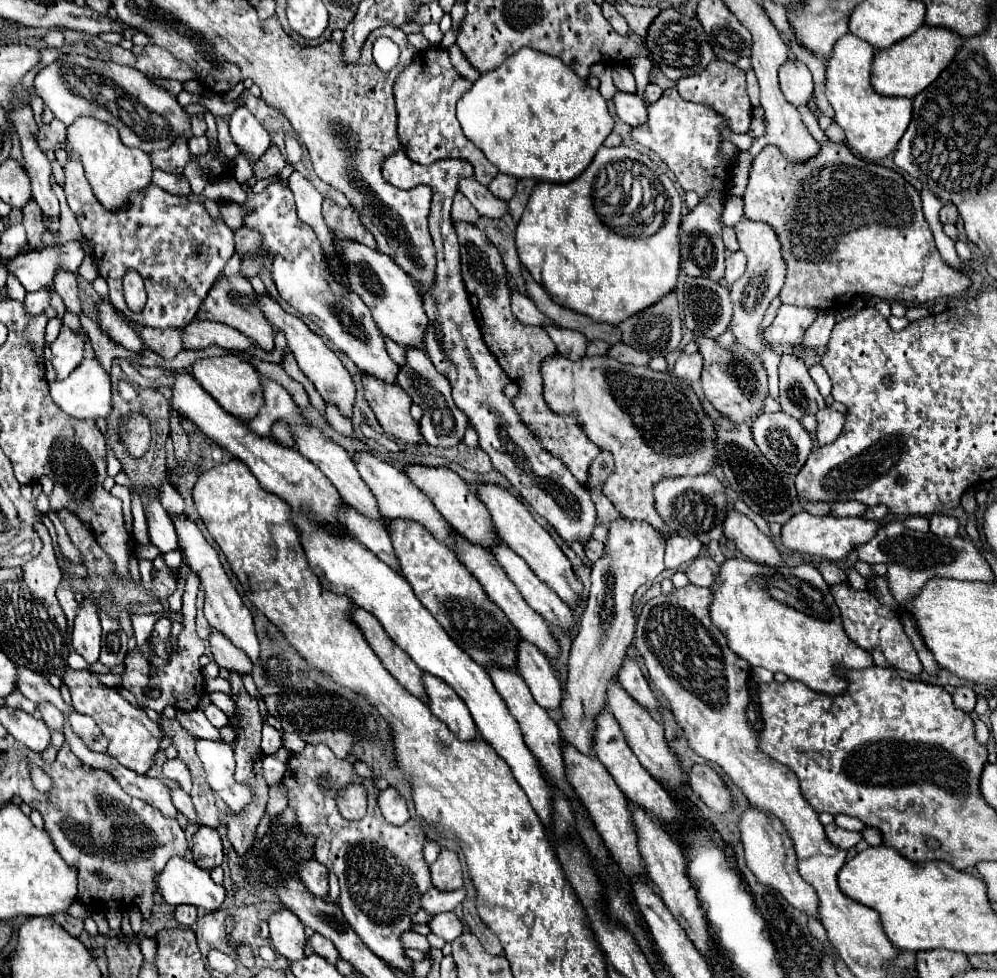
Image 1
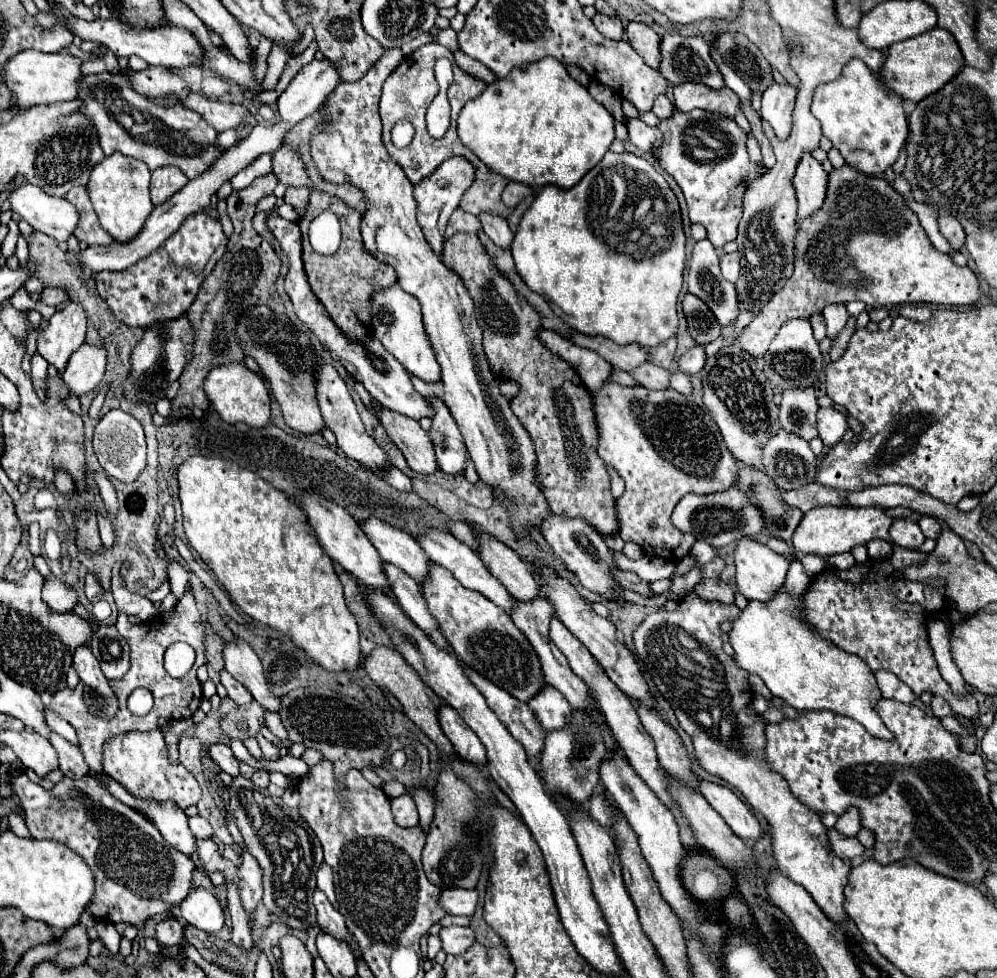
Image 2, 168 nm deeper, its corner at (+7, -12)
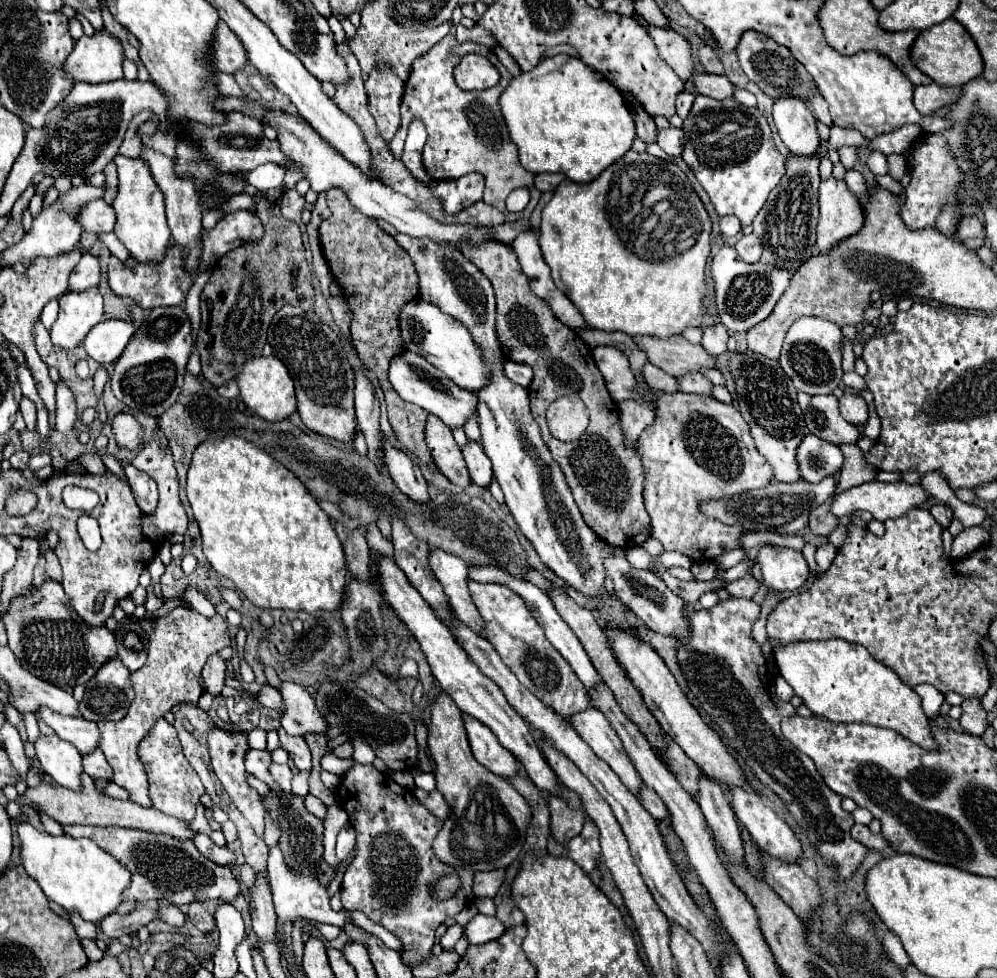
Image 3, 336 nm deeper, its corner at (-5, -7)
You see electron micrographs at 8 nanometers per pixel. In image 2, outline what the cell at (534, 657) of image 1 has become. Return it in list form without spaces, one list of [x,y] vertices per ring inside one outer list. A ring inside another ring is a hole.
[[[544,687],[532,701],[528,701],[528,705],[532,707],[546,731],[564,727],[564,723],[568,723],[574,711],[564,699],[564,695],[560,695],[560,691],[556,691],[554,687]]]

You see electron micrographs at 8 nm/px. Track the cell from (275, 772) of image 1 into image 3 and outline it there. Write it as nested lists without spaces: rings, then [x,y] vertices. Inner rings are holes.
[[[272,764],[270,766],[270,774],[272,778],[278,782],[278,786],[282,790],[290,790],[290,778],[292,778],[292,770],[288,764]]]

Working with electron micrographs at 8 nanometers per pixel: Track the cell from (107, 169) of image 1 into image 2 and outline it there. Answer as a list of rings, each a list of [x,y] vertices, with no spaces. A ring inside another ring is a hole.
[[[122,153],[104,157],[104,161],[92,169],[92,175],[88,181],[88,197],[94,205],[100,225],[116,241],[128,243],[128,239],[140,233],[140,227],[144,227],[148,215],[154,209],[150,201],[150,169],[136,159],[124,157]]]

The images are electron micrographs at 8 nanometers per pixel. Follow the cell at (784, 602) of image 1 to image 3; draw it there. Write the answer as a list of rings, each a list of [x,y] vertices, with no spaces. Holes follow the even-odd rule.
[[[808,640],[808,642],[786,642],[772,648],[774,660],[778,666],[780,676],[792,686],[794,694],[804,700],[804,704],[812,710],[812,714],[824,716],[830,722],[866,722],[882,728],[890,728],[904,738],[916,742],[924,750],[934,750],[934,738],[928,730],[928,718],[920,708],[918,694],[900,682],[896,678],[896,672],[888,670],[882,662],[876,662],[876,658],[860,644],[852,644],[846,640]]]

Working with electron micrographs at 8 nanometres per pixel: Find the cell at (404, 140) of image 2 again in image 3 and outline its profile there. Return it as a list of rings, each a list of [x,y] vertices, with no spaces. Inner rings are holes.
[[[414,118],[410,128],[408,128],[408,136],[406,136],[406,146],[404,146],[404,152],[402,152],[402,162],[406,164],[406,168],[424,184],[428,184],[428,174],[422,166],[422,160],[420,160],[420,154],[422,154],[422,148],[424,148],[424,142],[426,142],[426,126],[420,118]]]

